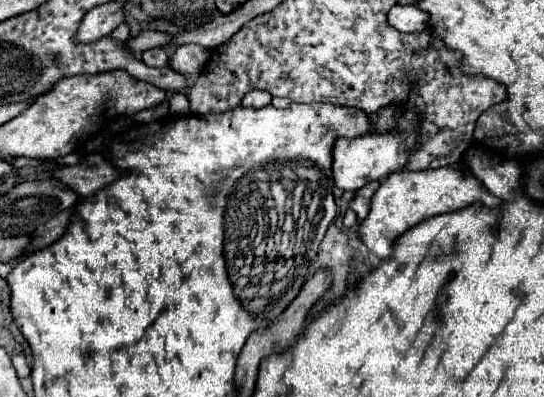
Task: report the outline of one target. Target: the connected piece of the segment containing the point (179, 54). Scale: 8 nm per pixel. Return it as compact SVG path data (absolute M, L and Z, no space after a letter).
M180 45L168 59L168 67L178 73L198 75L208 61L208 51L198 45Z

